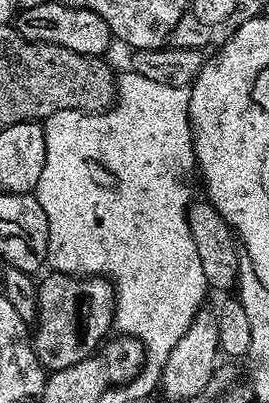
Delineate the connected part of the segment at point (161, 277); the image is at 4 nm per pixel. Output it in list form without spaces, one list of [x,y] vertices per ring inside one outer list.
[[[134,72],[126,73],[116,75],[117,96],[109,109],[96,114],[86,114],[83,110],[64,110],[44,119],[46,164],[43,165],[42,176],[39,177],[35,193],[47,216],[48,265],[59,274],[100,276],[109,279],[115,291],[113,321],[116,329],[122,335],[138,338],[141,346],[146,350],[149,346],[149,338],[173,338],[177,342],[179,336],[187,332],[191,320],[197,315],[197,311],[202,309],[204,302],[201,301],[205,298],[207,283],[203,276],[203,264],[199,264],[199,252],[195,252],[195,240],[191,240],[191,232],[187,224],[189,203],[195,198],[193,178],[195,182],[197,170],[197,153],[193,151],[193,127],[189,125],[189,91],[183,87],[172,87],[159,84],[158,81],[147,80],[146,76]]]

